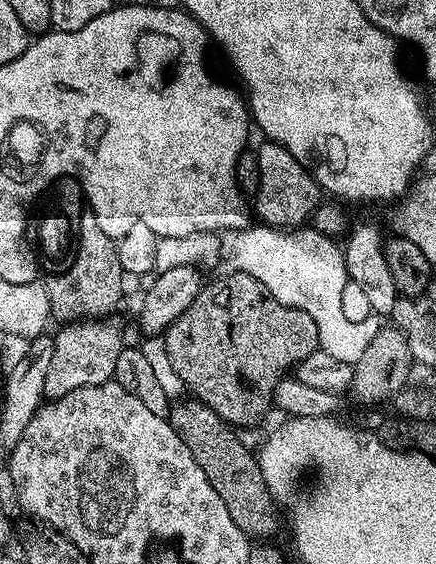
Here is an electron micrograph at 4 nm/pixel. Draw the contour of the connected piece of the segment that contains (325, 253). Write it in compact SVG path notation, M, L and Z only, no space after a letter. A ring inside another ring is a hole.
M251 224L244 230L233 231L227 238L230 239L222 254L222 274L252 276L285 306L308 312L318 329L319 347L328 352L328 356L336 356L336 360L351 364L364 356L368 344L372 344L384 322L378 316L368 317L362 323L344 316L340 295L348 281L346 256L343 247L339 243L337 246L331 235L313 228L271 228L265 224Z

